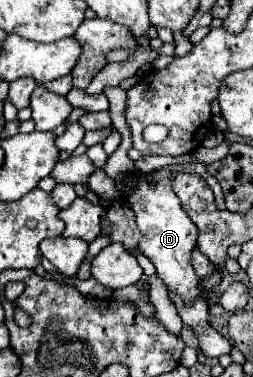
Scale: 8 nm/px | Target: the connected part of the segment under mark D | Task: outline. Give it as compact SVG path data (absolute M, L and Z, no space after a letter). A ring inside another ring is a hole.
M173 167L159 169L147 175L135 175L137 189L127 197L127 203L135 211L137 225L143 233L139 249L151 259L151 263L157 269L157 277L165 283L165 287L173 291L177 297L181 297L183 303L191 305L193 301L205 295L201 277L197 277L189 259L191 251L197 245L197 225L193 225L187 213L181 209L181 201L171 189L171 179L169 179L171 173L175 173Z

